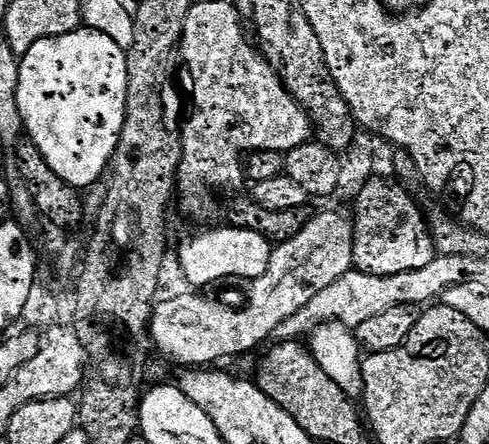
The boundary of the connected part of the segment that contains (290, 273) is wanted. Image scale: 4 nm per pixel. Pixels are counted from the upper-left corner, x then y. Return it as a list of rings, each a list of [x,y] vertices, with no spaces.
[[[341,213],[310,216],[295,236],[282,245],[272,246],[267,271],[261,277],[252,278],[249,302],[242,309],[200,297],[197,291],[181,293],[154,304],[149,336],[156,352],[158,349],[163,356],[185,365],[181,367],[213,367],[216,361],[241,357],[259,348],[295,311],[303,311],[319,291],[331,287],[335,279],[343,279],[353,268],[352,220]]]

